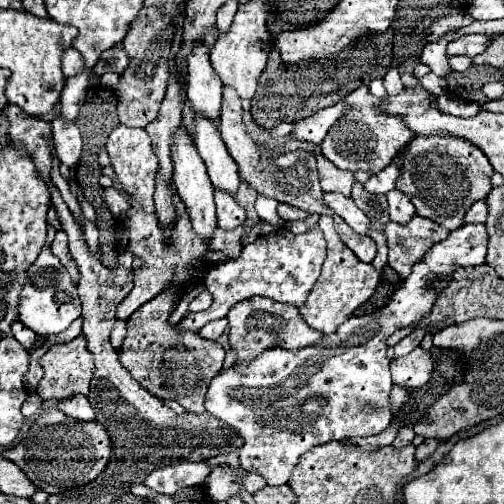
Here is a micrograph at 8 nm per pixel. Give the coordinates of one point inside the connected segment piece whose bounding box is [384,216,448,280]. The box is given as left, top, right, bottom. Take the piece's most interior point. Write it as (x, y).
(407, 243)

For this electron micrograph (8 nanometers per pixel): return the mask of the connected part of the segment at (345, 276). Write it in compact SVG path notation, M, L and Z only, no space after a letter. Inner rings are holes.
M320 216L320 228L322 228L324 238L328 242L328 256L324 260L322 274L316 280L316 284L314 284L308 300L302 304L300 312L302 312L304 320L314 330L320 330L322 334L332 334L342 322L346 322L350 316L354 316L354 312L364 302L370 300L370 296L374 294L374 290L378 286L380 274L374 270L372 264L366 264L366 262L358 260L358 256L338 238L334 222L332 222L330 216Z

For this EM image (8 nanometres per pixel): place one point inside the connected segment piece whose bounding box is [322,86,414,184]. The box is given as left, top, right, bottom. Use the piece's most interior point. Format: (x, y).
(363, 141)

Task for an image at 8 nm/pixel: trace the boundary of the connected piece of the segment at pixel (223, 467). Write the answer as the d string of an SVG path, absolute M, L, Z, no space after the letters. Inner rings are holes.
M218 464L212 468L210 476L204 482L204 488L208 488L208 498L212 502L222 502L230 498L230 494L240 496L240 490L256 492L266 486L266 480L258 472L250 472L242 466L234 468L230 464Z

